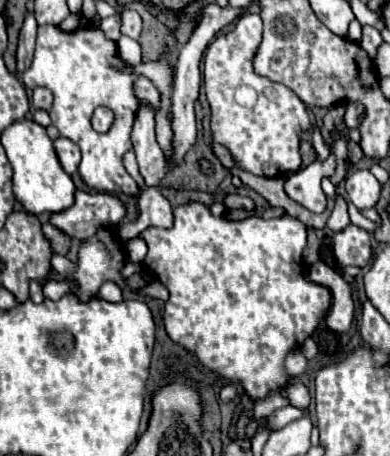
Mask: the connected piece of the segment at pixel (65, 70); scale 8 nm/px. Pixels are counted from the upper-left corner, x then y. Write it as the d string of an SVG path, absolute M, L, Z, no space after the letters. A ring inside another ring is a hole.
M94 16L74 32L64 32L58 24L40 26L32 64L22 74L22 82L26 84L26 88L44 86L54 94L50 118L52 124L58 128L60 136L70 138L80 146L82 162L78 166L78 172L82 180L90 188L112 194L138 192L136 182L122 164L124 154L132 148L130 132L134 124L134 114L138 110L134 80L138 76L122 72L124 68L128 68L128 64L118 56L116 42L104 36L100 28L100 16ZM98 106L108 106L116 114L116 122L106 134L96 132L90 124L90 118Z

